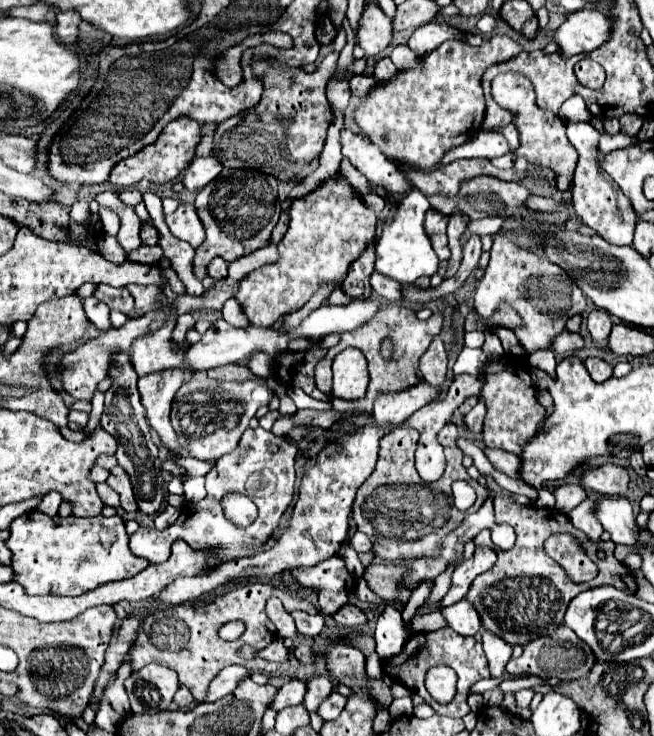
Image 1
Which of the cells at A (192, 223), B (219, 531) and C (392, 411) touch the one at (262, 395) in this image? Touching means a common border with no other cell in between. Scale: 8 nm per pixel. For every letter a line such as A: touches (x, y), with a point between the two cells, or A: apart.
A: apart
B: touches (235, 448)
C: apart

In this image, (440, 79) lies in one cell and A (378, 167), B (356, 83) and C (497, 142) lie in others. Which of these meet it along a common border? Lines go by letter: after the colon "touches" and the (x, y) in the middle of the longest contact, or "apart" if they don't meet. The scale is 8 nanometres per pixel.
A: touches (383, 154)
B: touches (369, 90)
C: touches (458, 145)

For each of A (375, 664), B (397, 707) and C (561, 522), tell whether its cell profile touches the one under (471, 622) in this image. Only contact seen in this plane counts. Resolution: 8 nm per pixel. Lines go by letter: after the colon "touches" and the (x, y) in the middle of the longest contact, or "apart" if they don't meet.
A: apart
B: apart
C: touches (475, 611)

